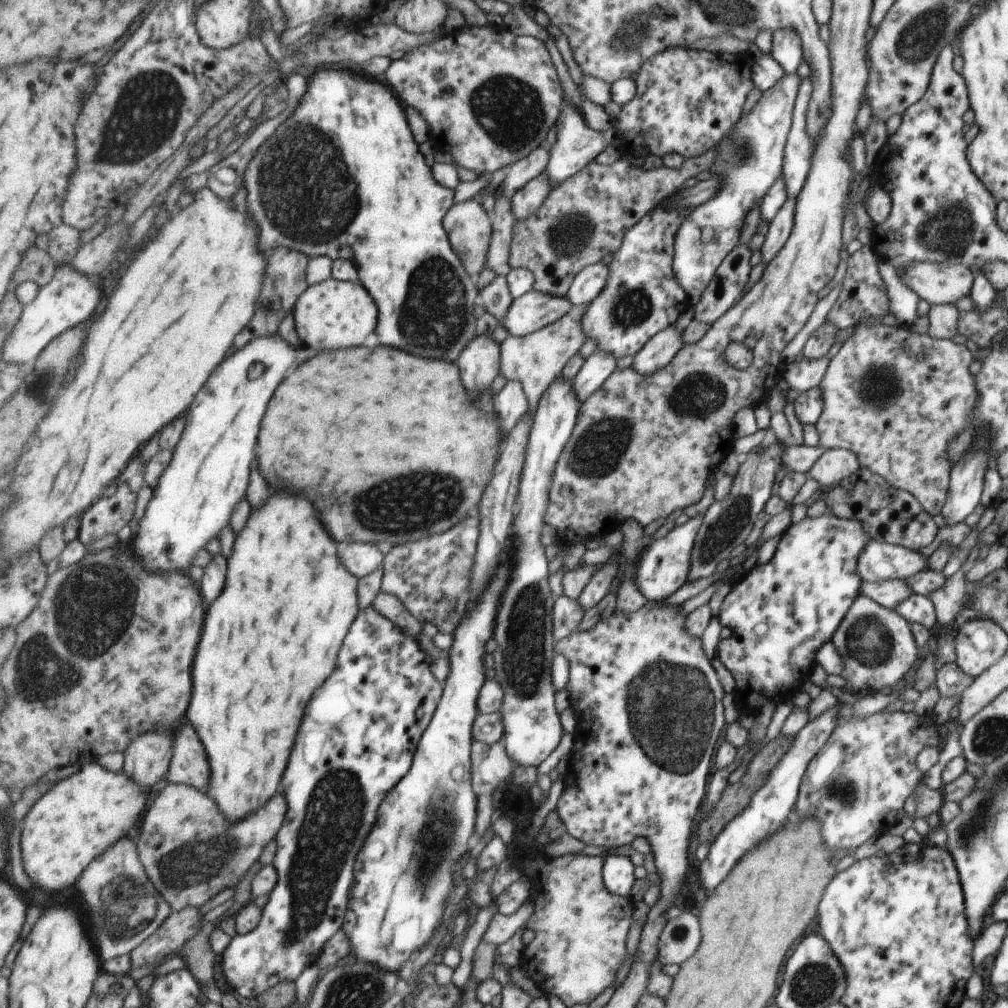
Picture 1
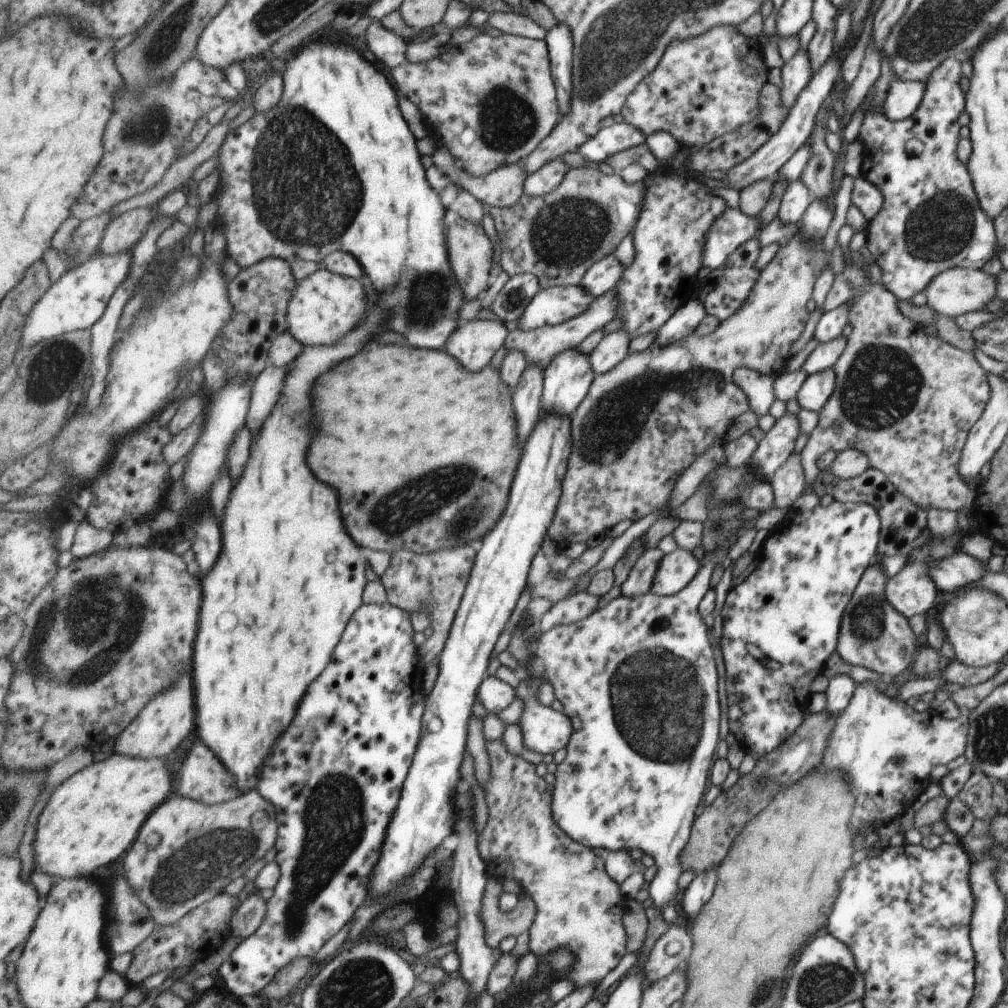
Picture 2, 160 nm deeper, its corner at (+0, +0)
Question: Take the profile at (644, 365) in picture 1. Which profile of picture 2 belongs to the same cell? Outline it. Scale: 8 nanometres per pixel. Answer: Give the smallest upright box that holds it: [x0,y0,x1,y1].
[653,297,706,345]

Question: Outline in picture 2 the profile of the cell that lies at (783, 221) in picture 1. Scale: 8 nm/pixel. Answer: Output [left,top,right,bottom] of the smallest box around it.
[777,179,811,224]

